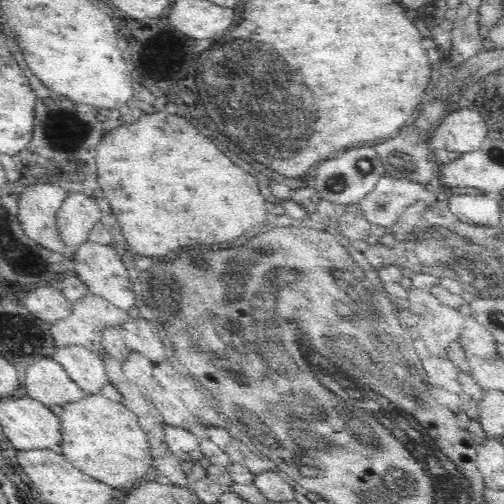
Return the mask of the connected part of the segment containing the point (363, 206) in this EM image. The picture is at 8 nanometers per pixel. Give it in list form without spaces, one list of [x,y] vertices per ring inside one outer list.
[[[381,176],[370,194],[366,194],[358,205],[372,226],[382,226],[393,232],[402,232],[398,228],[400,215],[416,202],[426,203],[428,192],[424,184],[408,179]]]

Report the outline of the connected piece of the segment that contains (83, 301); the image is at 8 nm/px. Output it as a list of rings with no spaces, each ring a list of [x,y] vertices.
[[[90,294],[73,303],[70,316],[63,317],[62,320],[55,320],[51,324],[51,335],[56,341],[57,348],[69,346],[79,346],[90,349],[94,353],[102,352],[103,332],[106,328],[114,324],[126,322],[130,316],[127,311],[114,307],[108,300],[101,296]]]

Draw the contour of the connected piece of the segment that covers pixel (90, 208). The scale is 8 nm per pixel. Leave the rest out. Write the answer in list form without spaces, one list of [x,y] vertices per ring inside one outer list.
[[[84,192],[67,193],[57,212],[59,237],[68,249],[88,241],[90,231],[100,222],[100,205]]]

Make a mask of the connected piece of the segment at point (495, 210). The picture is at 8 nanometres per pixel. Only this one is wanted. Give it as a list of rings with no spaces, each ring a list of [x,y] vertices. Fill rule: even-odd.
[[[454,194],[446,200],[450,210],[462,222],[483,227],[500,224],[502,212],[495,195]]]

